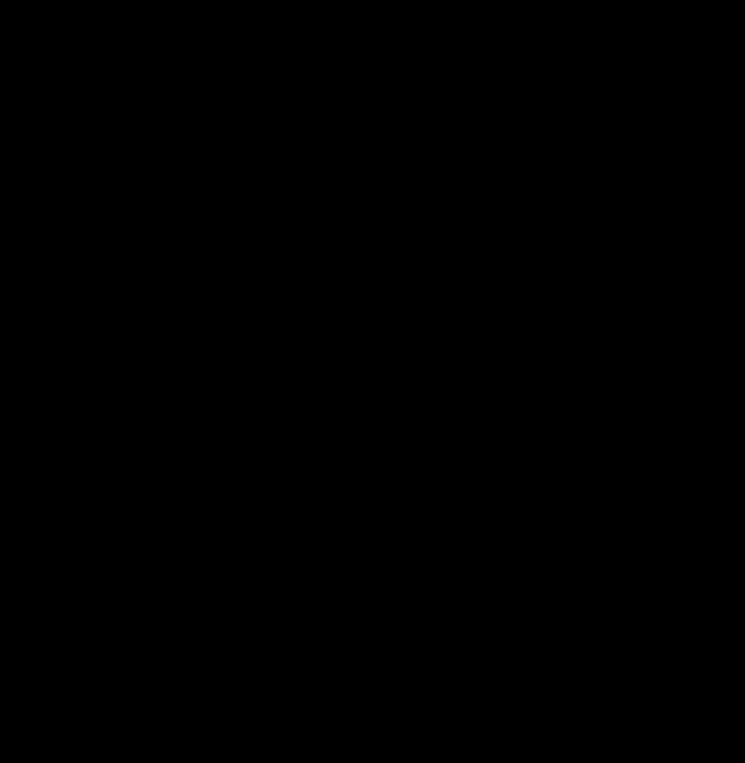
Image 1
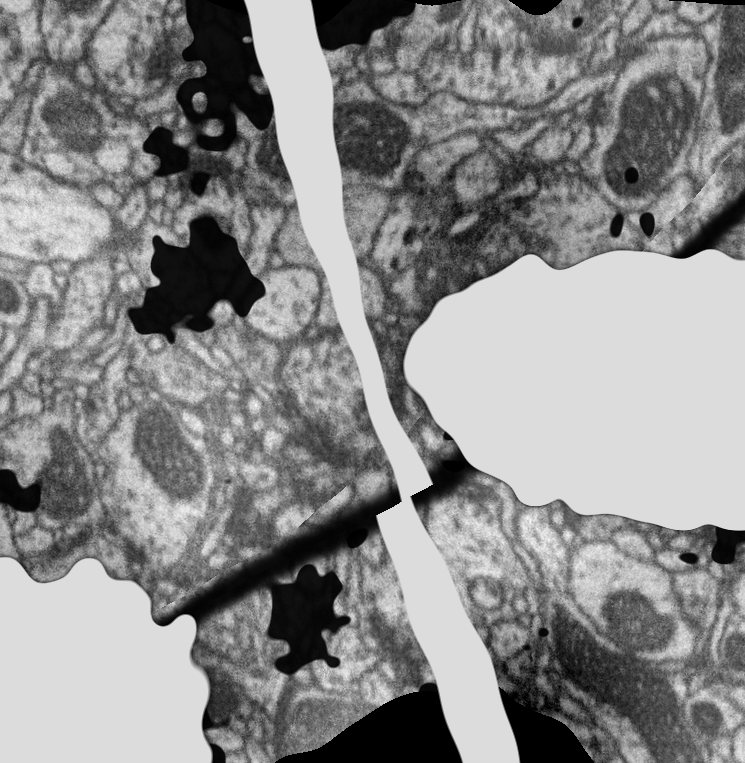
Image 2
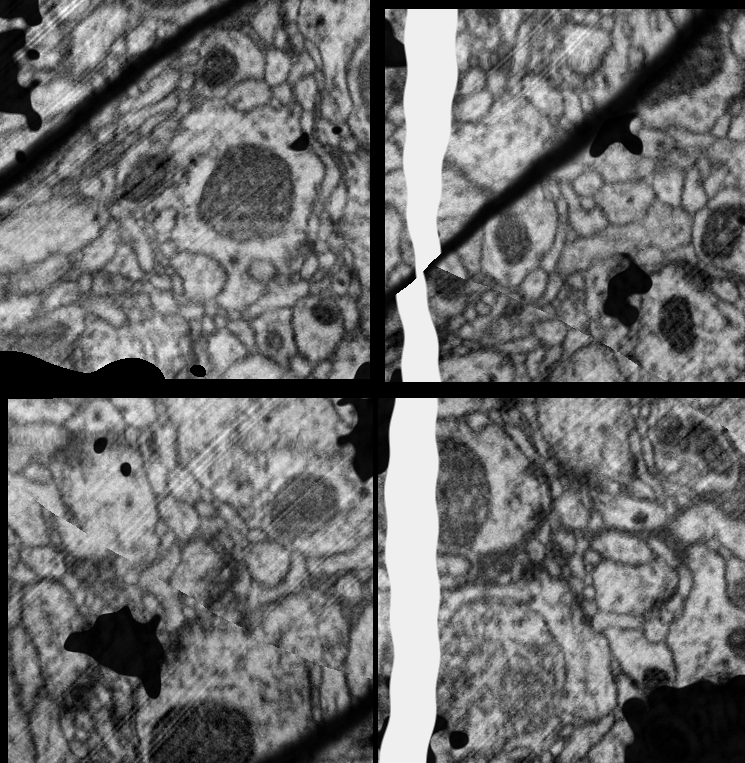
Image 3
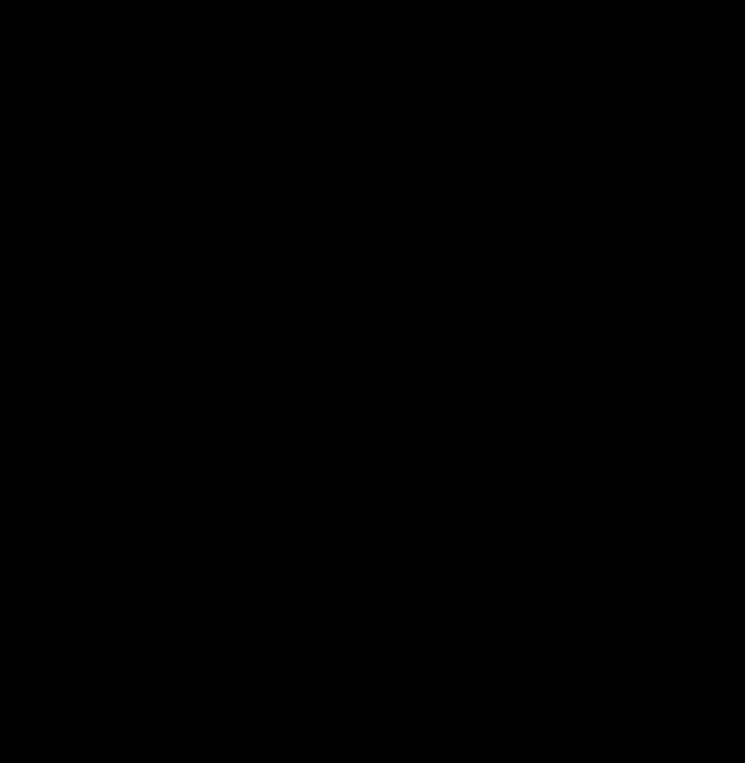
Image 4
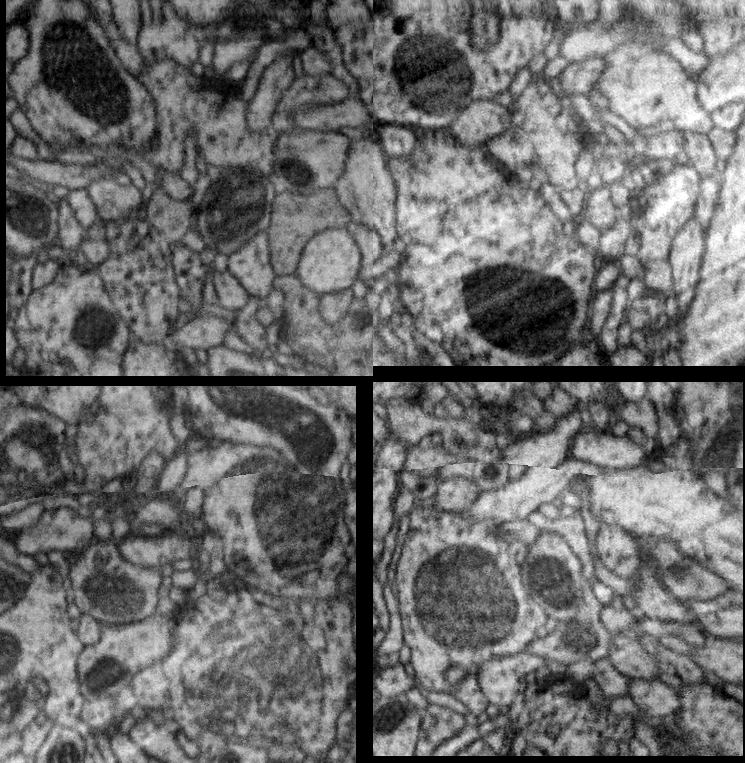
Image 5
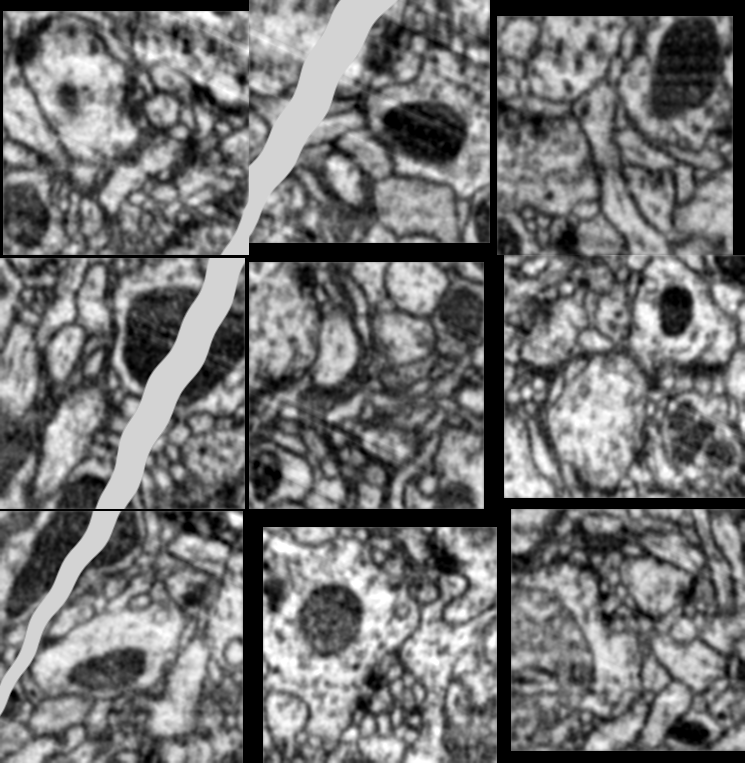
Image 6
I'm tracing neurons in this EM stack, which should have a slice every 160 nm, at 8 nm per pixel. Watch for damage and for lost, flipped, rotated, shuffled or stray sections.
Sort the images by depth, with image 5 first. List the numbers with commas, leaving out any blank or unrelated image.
5, 3, 6, 2

